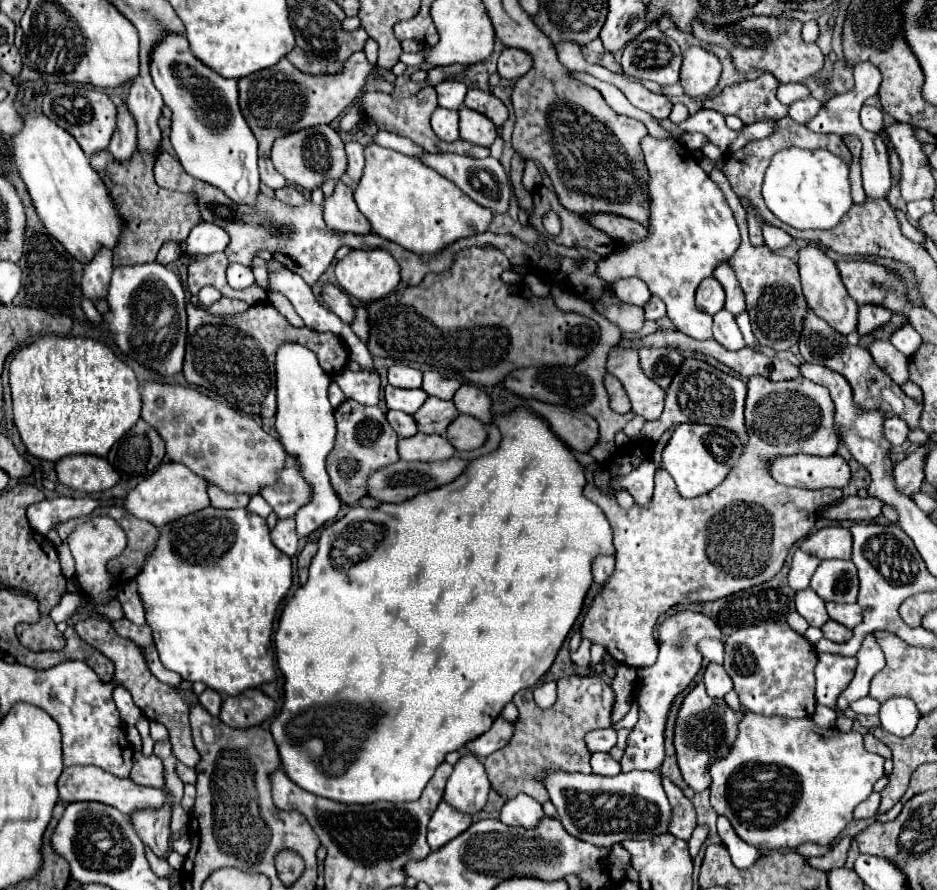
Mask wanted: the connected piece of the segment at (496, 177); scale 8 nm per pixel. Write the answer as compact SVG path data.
M425 152L421 158L419 158L425 166L437 170L441 176L445 176L447 180L455 182L469 198L473 198L477 204L481 206L487 206L491 208L495 214L499 212L507 212L507 204L509 204L509 196L511 196L511 190L509 190L509 182L507 182L507 176L505 176L505 170L501 166L499 160L495 158L485 158L485 160L477 160L477 158L469 158L469 156L459 156L459 154L429 154Z

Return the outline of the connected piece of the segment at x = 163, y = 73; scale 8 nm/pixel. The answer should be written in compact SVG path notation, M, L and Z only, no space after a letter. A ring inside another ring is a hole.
M163 32L163 36L157 40L155 48L151 50L149 68L151 68L151 78L155 88L161 92L165 104L173 110L171 144L185 172L191 174L193 178L199 178L223 190L237 204L249 204L249 206L255 204L259 196L259 184L261 184L259 168L257 168L257 140L241 116L241 110L237 104L237 80L227 80L215 74L203 62L199 62L189 52L187 38L175 32ZM177 64L187 64L205 82L205 90L209 94L217 94L227 102L229 122L225 126L207 126L205 122L201 122L201 116L207 114L207 102L201 100L201 94L197 90L191 90L179 84L179 78L175 76Z

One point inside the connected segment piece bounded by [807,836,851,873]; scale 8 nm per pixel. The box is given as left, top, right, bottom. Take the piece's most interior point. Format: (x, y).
(837, 855)

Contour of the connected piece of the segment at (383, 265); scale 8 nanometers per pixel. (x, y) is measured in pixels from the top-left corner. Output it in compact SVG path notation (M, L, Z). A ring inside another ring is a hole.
M351 250L343 260L337 262L335 276L337 276L341 290L355 296L357 300L371 302L371 300L379 300L379 298L391 294L397 288L399 266L397 266L395 258L385 250Z

